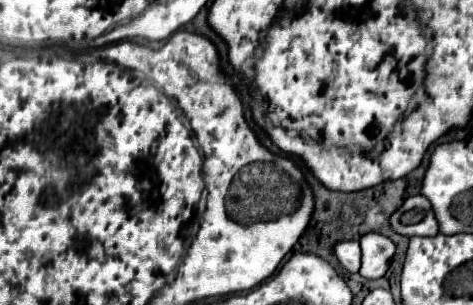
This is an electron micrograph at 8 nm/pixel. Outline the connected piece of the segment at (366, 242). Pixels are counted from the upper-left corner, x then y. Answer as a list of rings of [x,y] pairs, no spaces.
[[[365,234],[361,240],[363,262],[359,274],[363,278],[381,278],[389,270],[389,262],[395,254],[395,244],[383,234]]]

